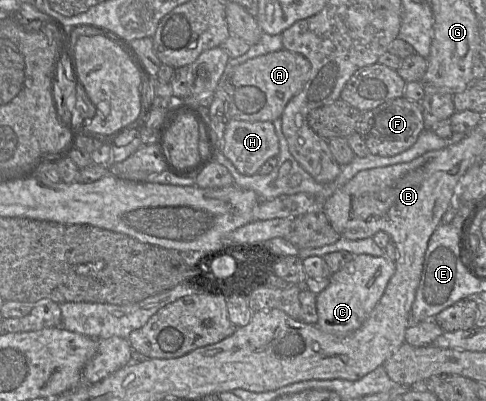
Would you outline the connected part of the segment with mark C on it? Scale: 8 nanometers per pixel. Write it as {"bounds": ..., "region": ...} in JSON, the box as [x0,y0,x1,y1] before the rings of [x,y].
{"bounds":[316,254,395,336],"region":[[[357,254],[329,277],[328,286],[316,295],[317,326],[326,333],[345,336],[359,329],[380,301],[395,273],[395,263],[388,256]]]}

